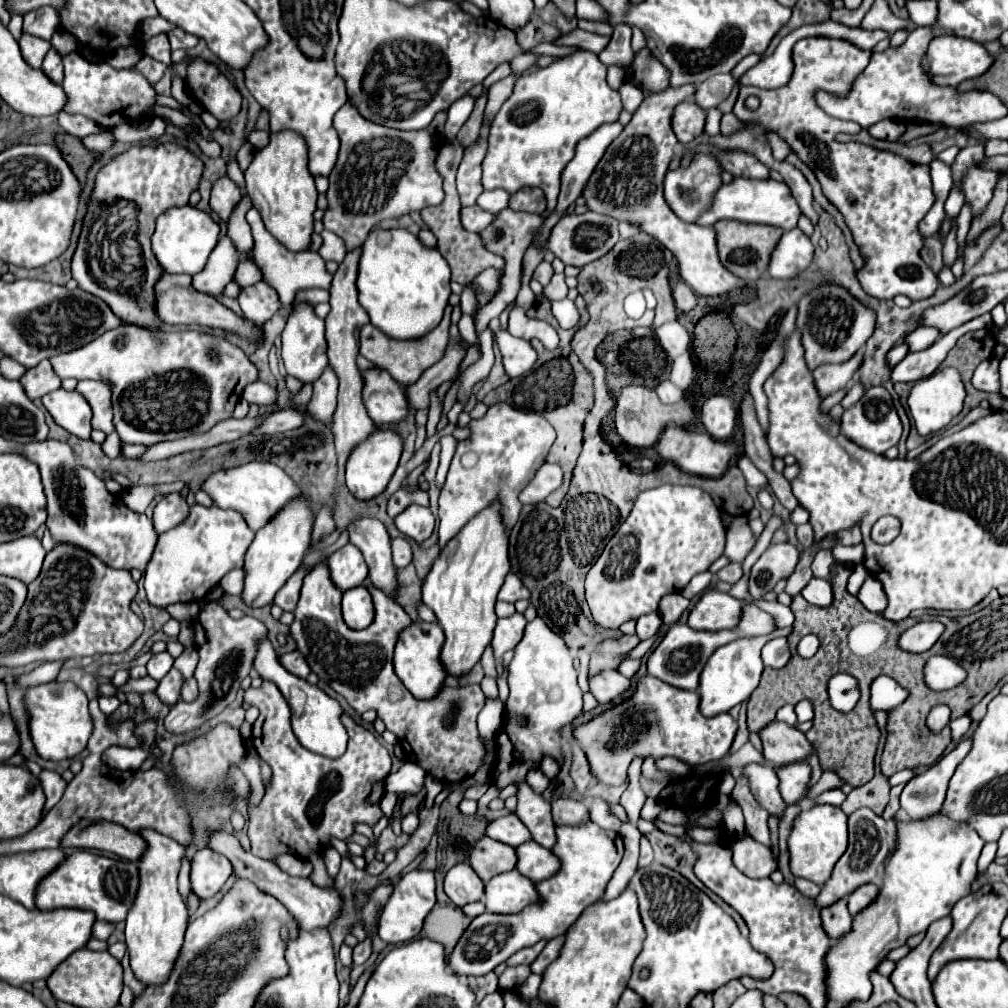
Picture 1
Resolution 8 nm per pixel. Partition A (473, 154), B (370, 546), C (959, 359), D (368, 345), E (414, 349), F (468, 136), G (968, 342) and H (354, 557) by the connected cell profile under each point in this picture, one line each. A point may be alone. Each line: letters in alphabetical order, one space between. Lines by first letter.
A
B
C G
D E
F
H

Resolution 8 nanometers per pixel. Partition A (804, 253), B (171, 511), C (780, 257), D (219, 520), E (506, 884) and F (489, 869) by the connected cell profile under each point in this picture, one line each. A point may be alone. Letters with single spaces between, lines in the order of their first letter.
A C
B
D
E
F

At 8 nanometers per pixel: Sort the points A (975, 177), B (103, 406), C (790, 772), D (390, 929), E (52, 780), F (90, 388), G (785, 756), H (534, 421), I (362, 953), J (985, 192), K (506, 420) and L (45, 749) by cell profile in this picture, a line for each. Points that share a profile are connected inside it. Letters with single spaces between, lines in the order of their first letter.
A J
B F
C
D
E
G
H K
I
L

